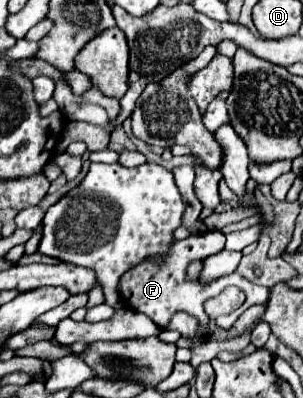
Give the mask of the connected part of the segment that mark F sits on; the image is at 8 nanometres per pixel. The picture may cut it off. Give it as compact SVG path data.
M203 231L203 233L189 235L189 237L183 239L183 241L175 241L173 247L171 247L171 251L169 251L169 255L167 255L167 259L165 259L167 263L157 265L157 263L145 261L145 263L129 269L129 271L119 279L119 283L117 283L117 293L119 293L119 297L123 299L125 307L131 307L133 311L145 313L145 315L147 315L155 325L159 325L161 329L167 329L171 317L173 317L175 313L179 313L179 311L193 315L193 317L197 319L197 323L199 323L199 331L197 331L197 335L191 337L191 339L205 339L205 337L209 335L209 327L207 327L207 325L209 325L209 319L207 319L207 313L203 311L203 303L205 303L209 297L219 295L225 287L235 285L235 287L239 287L241 291L245 291L245 295L247 295L245 303L243 303L237 311L233 311L233 313L229 313L229 315L221 315L221 317L215 319L215 325L217 325L219 329L231 329L233 323L237 321L237 317L239 317L245 309L249 309L251 305L257 305L257 303L267 303L267 299L269 299L269 289L267 289L267 287L261 287L261 285L255 285L255 283L251 283L251 281L247 281L247 279L243 279L239 273L223 275L223 277L219 277L219 279L215 279L215 281L211 281L211 283L207 283L207 285L201 283L199 279L187 279L187 263L191 263L191 261L205 261L207 257L223 251L223 247L225 247L225 235L223 235L221 231Z

